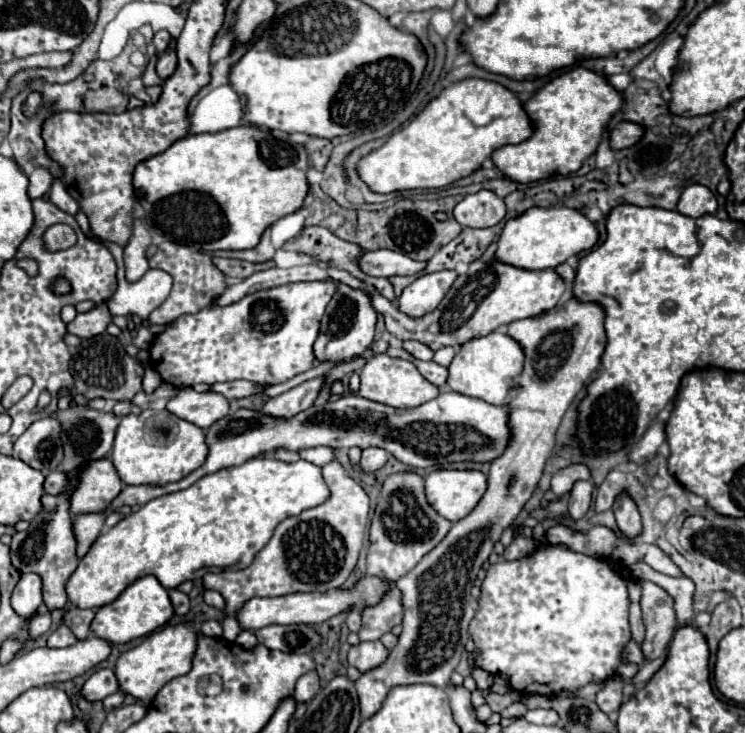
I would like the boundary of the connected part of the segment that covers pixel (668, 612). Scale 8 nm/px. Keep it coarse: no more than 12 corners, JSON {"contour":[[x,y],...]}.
{"contour":[[642,581],[648,661],[666,653],[676,629],[672,597]]}

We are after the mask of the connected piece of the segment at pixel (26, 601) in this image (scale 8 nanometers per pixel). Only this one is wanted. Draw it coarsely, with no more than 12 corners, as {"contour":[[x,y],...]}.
{"contour":[[22,575],[12,593],[18,617],[32,619],[42,603],[42,577]]}

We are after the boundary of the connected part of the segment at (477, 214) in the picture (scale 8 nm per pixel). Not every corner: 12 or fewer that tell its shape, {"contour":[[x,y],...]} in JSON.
{"contour":[[488,189],[454,207],[462,227],[494,227],[506,215],[504,201]]}

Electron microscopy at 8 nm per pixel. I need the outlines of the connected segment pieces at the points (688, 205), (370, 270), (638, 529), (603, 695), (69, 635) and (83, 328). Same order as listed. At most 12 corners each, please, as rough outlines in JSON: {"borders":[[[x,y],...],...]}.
{"borders":[[[708,187],[684,189],[676,211],[688,217],[714,213],[718,205]],[[390,249],[366,251],[358,267],[372,277],[414,275],[426,263]],[[618,497],[614,515],[620,533],[634,541],[642,533],[640,513],[628,497]],[[614,675],[596,695],[596,705],[616,711],[622,703],[622,677]],[[60,625],[48,637],[48,647],[70,647],[78,639]],[[106,301],[68,323],[68,333],[92,339],[106,331],[112,313]]]}

